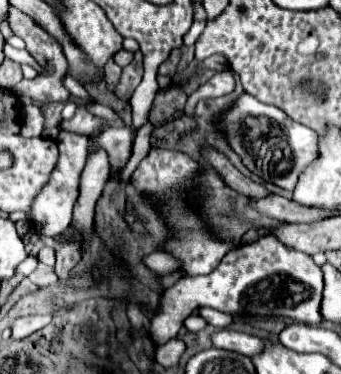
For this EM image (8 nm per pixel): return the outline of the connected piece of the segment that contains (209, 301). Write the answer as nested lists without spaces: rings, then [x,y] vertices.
[[[264,236],[254,244],[230,250],[222,262],[204,276],[180,278],[162,296],[160,314],[154,316],[150,336],[156,344],[164,344],[176,336],[180,322],[198,306],[212,306],[228,314],[252,316],[288,316],[304,324],[320,324],[324,278],[322,270],[308,254],[282,246],[274,236]]]

